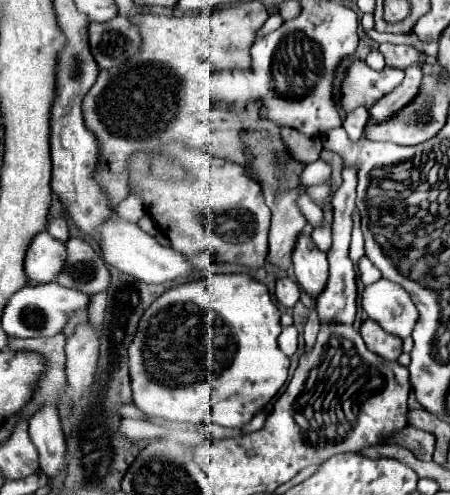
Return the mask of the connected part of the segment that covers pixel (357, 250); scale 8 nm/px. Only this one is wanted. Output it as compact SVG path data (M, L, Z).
M353 213L353 241L351 241L351 259L353 263L359 261L359 257L365 253L363 249L363 235L361 235L361 227L359 227L359 213Z

